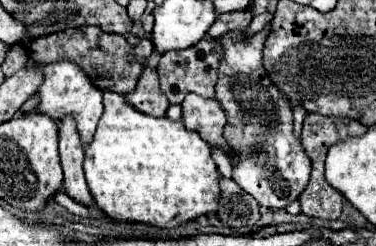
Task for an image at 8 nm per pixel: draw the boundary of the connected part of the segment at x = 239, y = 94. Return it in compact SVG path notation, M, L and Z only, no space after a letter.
M265 25L255 35L247 35L247 31L235 29L235 31L227 31L225 35L221 35L217 39L223 59L217 69L219 77L217 77L217 87L215 87L215 99L219 101L219 105L223 107L223 111L227 115L227 127L223 129L223 137L237 155L237 163L233 165L233 181L243 191L253 195L259 205L265 205L269 209L283 209L291 201L295 201L301 195L301 191L307 187L309 173L311 173L311 159L307 157L307 153L303 149L301 139L295 137L295 133L293 133L291 101L269 79L269 75L263 67L263 61L261 61L263 45L265 45L269 31L271 31L269 25Z

